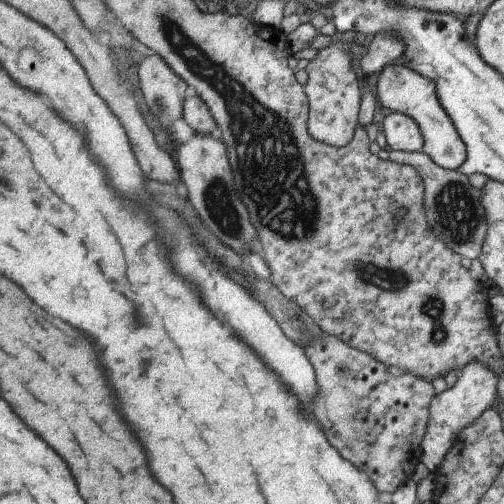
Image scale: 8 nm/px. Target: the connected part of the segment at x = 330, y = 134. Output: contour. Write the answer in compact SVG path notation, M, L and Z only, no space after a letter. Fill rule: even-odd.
M321 31L329 33L333 44L329 48L322 49L318 56L309 62L307 80L308 100L311 101L311 119L308 120L308 128L311 135L317 141L323 141L327 145L335 147L343 147L350 144L355 134L356 127L359 124L359 106L361 104L360 90L358 89L356 74L350 65L350 58L346 52L351 51L351 45L348 42L348 36L343 37L334 33L333 31Z

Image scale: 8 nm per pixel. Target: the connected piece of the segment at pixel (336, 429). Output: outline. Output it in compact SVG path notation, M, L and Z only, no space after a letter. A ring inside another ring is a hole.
M320 335L315 339L310 339L305 346L307 355L311 359L311 363L315 369L315 379L318 381L320 394L316 394L314 402L312 402L312 412L316 416L316 420L320 420L320 424L324 424L324 432L328 432L328 440L332 440L332 444L336 444L336 448L340 448L340 452L344 452L344 456L348 456L350 460L354 458L356 464L364 464L362 468L372 468L372 480L376 484L376 488L380 492L394 492L400 488L401 484L408 484L408 480L412 480L413 472L416 472L416 465L421 462L421 453L424 452L423 440L425 429L428 428L429 408L432 406L432 399L435 397L434 386L428 381L419 379L408 373L400 376L393 376L388 373L387 366L382 364L378 359L375 359L371 353L355 349L340 337L334 335Z

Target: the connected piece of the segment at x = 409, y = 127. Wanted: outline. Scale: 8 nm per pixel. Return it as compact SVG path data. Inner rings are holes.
M393 111L384 117L381 129L392 150L404 152L422 150L424 138L418 123L411 116Z

